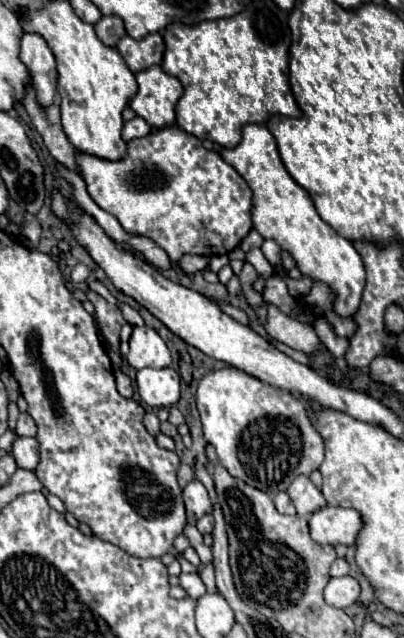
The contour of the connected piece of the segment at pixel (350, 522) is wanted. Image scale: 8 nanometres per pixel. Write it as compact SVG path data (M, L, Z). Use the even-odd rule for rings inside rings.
M323 506L309 516L309 534L319 544L355 544L355 536L361 530L363 520L357 510Z

